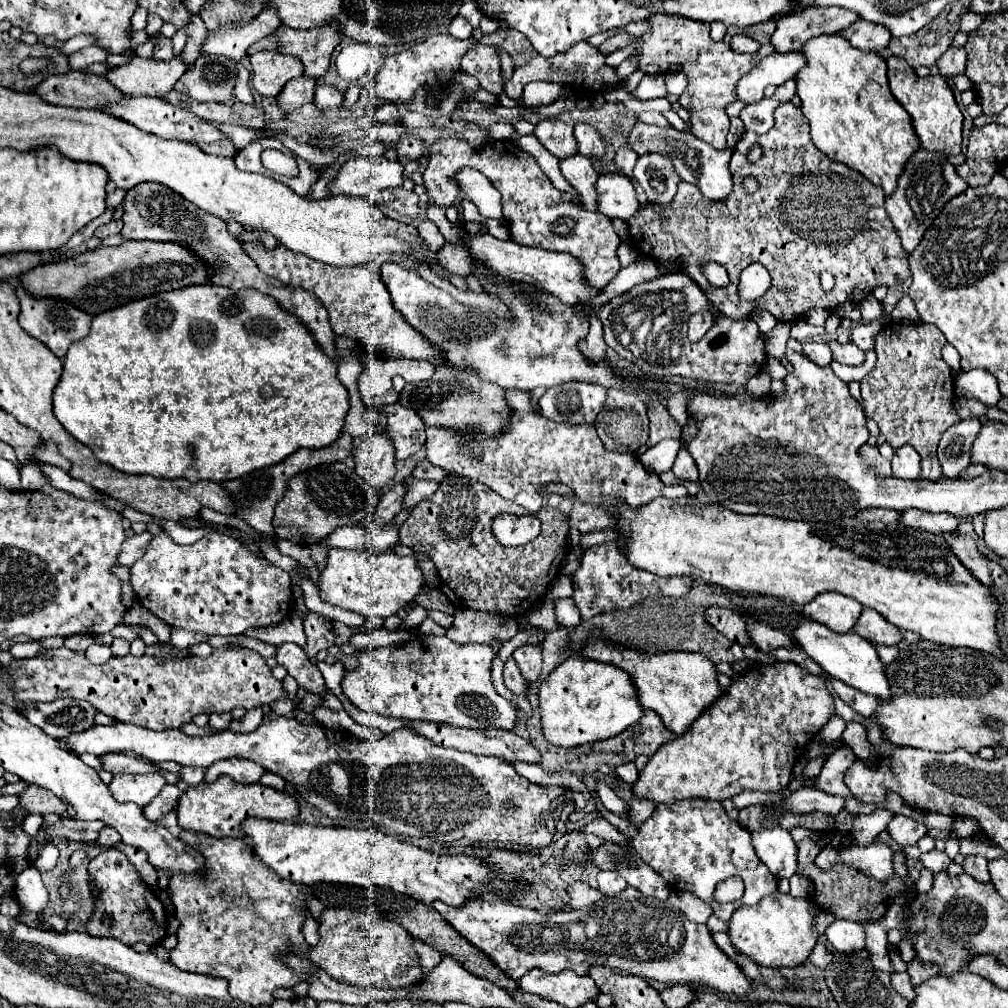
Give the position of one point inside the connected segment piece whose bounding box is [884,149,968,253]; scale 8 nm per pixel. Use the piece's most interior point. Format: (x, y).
(928, 181)

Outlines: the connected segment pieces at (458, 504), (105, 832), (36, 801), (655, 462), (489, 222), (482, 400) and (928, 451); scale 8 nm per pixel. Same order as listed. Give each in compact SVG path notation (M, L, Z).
M448 475L448 479L440 485L436 495L432 495L426 501L420 501L418 505L412 507L410 517L402 523L400 527L400 543L412 547L414 553L424 553L428 555L438 569L440 575L440 589L442 593L450 599L450 603L456 609L474 609L474 611L484 611L492 615L504 615L504 617L520 617L526 613L536 601L540 601L550 583L558 575L558 559L562 565L562 559L568 553L568 523L566 523L566 513L552 509L548 503L542 505L538 513L534 513L542 521L542 531L540 535L522 545L522 547L502 547L496 537L492 535L492 519L500 513L518 513L526 515L526 511L514 503L508 503L506 499L500 499L490 487L484 487L482 483L476 483L472 479L464 479L460 475Z
M104 827L104 829L100 831L100 837L96 839L96 843L98 843L100 847L114 847L114 845L120 843L120 841L122 841L122 839L120 839L118 831L112 829L112 827Z
M28 785L24 789L22 795L18 795L20 803L18 809L24 809L26 815L30 813L40 813L40 815L48 815L48 813L66 813L64 803L60 803L60 799L56 799L56 795L52 795L52 791L42 789L42 787L34 787Z
M664 439L640 455L642 465L652 473L662 473L672 467L682 443L678 439Z
M482 219L482 223L488 227L488 233L498 239L508 239L508 225L504 219Z
M448 365L436 367L436 373L428 381L420 383L406 383L404 391L400 393L400 403L404 407L414 409L426 423L426 427L444 427L456 431L482 431L488 437L502 435L512 417L512 409L504 401L504 389L496 383L484 381L476 371L452 369Z
M890 321L874 337L874 351L878 355L876 367L860 381L864 413L874 419L880 433L894 449L912 445L922 459L936 455L936 443L942 433L960 423L954 409L954 377L952 369L942 359L946 337L930 323L900 323Z

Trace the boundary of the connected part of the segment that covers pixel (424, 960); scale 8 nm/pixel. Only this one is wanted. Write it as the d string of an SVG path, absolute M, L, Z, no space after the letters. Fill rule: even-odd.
M412 937L412 947L414 947L414 951L418 953L418 957L420 957L420 967L422 967L424 971L432 971L432 969L442 961L442 955L440 955L434 947L424 945L424 941L420 941L420 939L414 939L414 937Z

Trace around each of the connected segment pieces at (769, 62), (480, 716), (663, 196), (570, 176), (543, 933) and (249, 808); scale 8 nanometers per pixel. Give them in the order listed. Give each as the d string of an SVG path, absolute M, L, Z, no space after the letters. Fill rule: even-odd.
M800 51L792 53L772 53L764 57L744 79L736 85L736 95L740 101L758 103L764 99L764 89L768 85L784 85L788 79L794 79L798 71L806 65L806 57Z
M416 635L404 645L360 651L358 667L348 671L342 679L342 691L358 709L386 717L434 721L470 729L512 729L516 725L516 709L510 701L500 697L492 685L494 659L496 651L488 643L456 645L444 635Z
M640 155L634 167L634 179L644 189L648 201L668 207L678 191L680 177L676 175L672 163L662 155Z
M574 155L572 159L560 161L560 171L564 179L572 185L572 189L578 193L582 207L588 211L598 211L598 171L592 167L592 161L584 155Z
M626 887L616 897L602 897L598 903L584 907L584 909L572 909L572 911L560 911L552 915L542 915L528 907L518 907L512 903L486 903L482 897L468 899L462 907L442 907L438 911L450 925L460 931L462 937L466 937L472 945L482 949L492 961L508 973L514 981L524 977L532 969L542 969L548 973L560 973L564 969L572 969L578 975L588 975L586 963L592 965L608 965L618 967L624 973L632 973L644 979L654 979L666 985L706 985L710 989L716 989L726 995L736 995L738 999L746 999L748 993L754 993L752 981L744 975L740 965L736 965L728 955L712 941L710 931L706 925L698 925L690 921L682 911L674 909L670 901L656 901L640 895L634 887Z
M220 775L212 783L198 783L194 787L188 787L176 805L178 825L188 831L200 831L208 833L212 837L244 837L240 831L240 823L248 817L260 819L286 819L292 821L298 815L298 803L282 791L264 787L260 783L254 785L240 785L234 783L228 775Z

